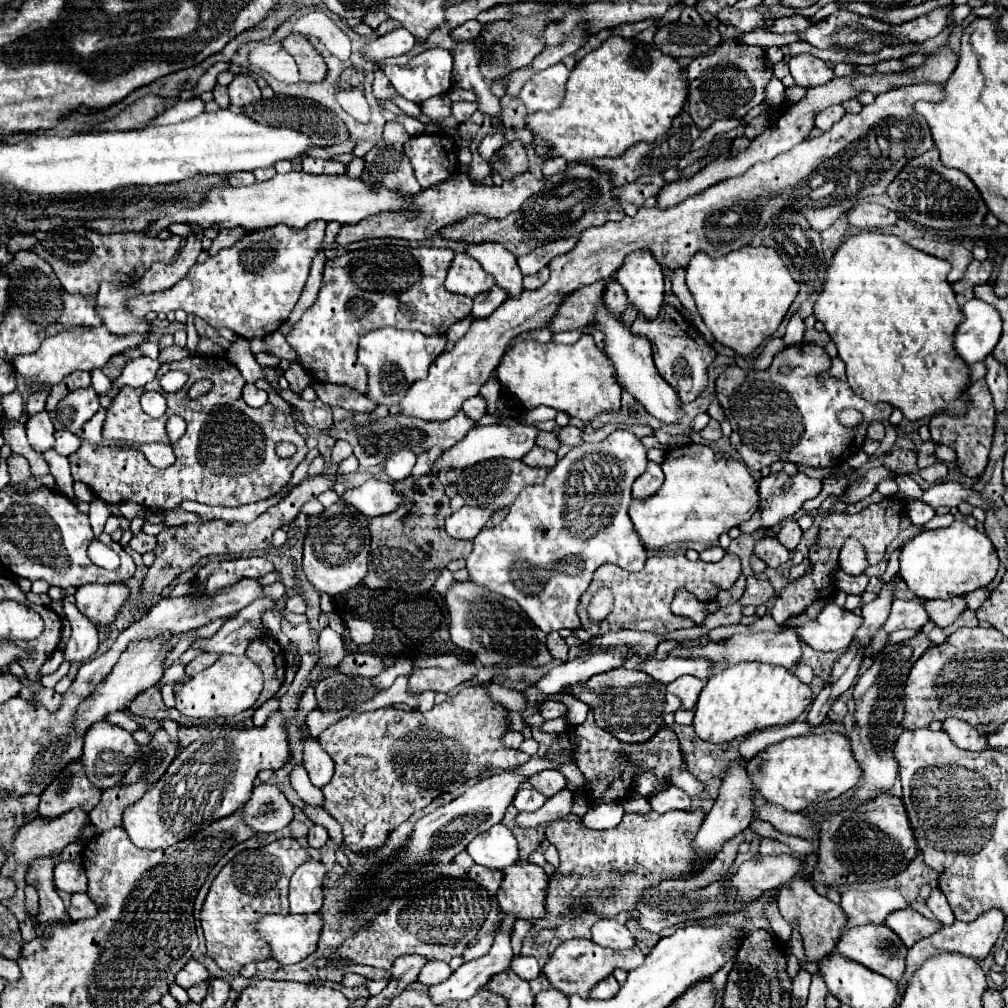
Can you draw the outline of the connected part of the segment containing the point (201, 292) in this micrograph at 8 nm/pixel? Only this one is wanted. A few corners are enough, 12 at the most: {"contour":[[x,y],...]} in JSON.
{"contour":[[247,232],[131,312],[185,310],[265,338],[295,308],[325,238]]}

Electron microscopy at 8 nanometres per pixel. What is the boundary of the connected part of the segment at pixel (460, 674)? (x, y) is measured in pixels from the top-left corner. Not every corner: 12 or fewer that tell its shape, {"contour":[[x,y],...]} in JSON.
{"contour":[[481,662],[459,666],[413,670],[409,690],[449,692],[469,682]]}

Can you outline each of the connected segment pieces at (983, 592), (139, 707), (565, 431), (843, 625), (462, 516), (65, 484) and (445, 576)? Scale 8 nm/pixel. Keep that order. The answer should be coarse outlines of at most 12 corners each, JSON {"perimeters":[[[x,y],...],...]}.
{"perimeters":[[[983,587],[966,594],[967,608],[977,610],[991,592]],[[147,688],[129,704],[133,716],[195,724],[179,710],[163,704],[157,688]],[[567,424],[557,430],[561,444],[583,442],[581,428]],[[835,604],[797,616],[797,636],[821,652],[849,650],[863,616]],[[463,506],[445,520],[453,538],[473,540],[491,510]],[[55,450],[45,454],[59,490],[73,496],[69,460]],[[445,568],[435,582],[435,590],[445,594],[455,578]]]}

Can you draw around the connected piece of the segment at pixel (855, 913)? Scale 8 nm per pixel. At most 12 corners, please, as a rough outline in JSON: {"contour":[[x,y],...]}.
{"contour":[[899,890],[841,894],[847,926],[883,924],[907,908]]}

